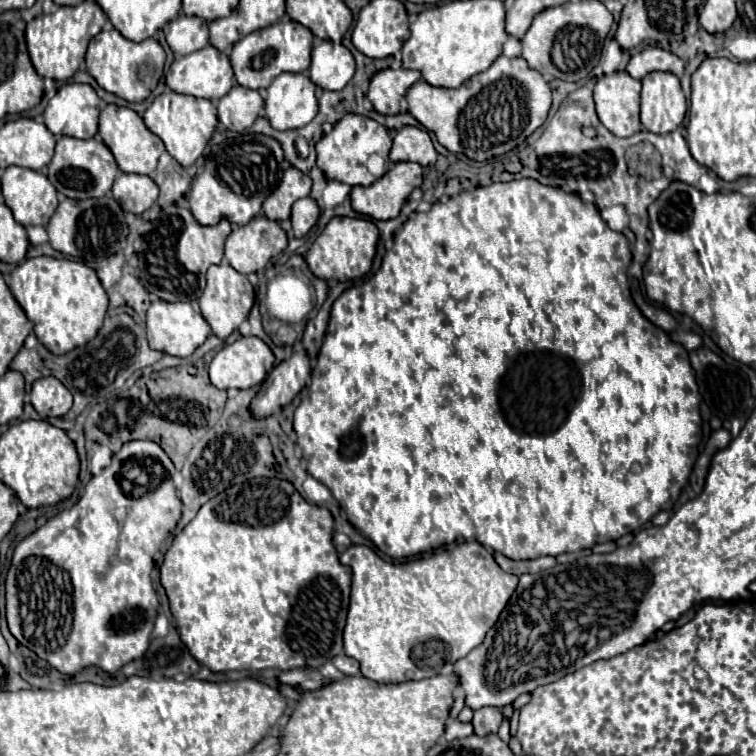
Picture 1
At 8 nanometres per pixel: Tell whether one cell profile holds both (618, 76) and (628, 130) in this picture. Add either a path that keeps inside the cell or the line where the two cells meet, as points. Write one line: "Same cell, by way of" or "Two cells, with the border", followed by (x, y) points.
Same cell, by way of (628, 123)

